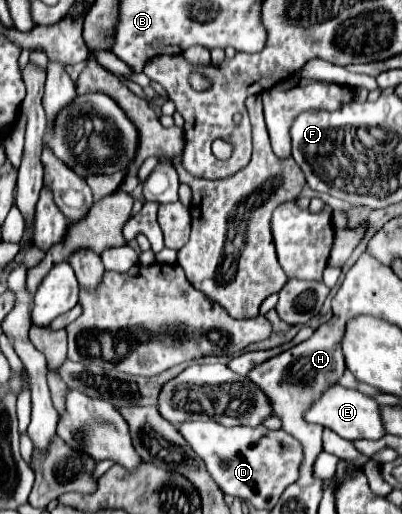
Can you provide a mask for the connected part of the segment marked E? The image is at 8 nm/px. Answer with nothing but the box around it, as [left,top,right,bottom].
[304,383,384,441]

